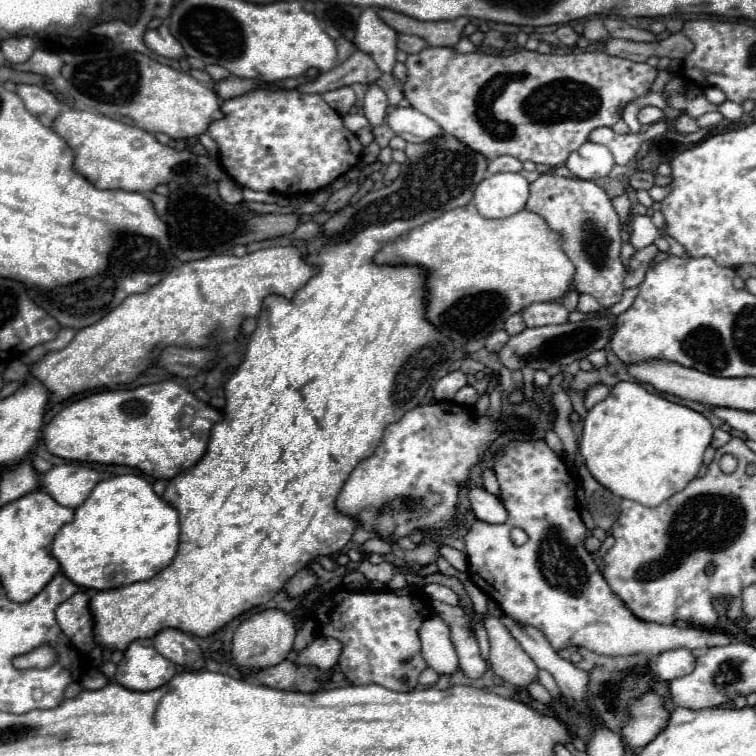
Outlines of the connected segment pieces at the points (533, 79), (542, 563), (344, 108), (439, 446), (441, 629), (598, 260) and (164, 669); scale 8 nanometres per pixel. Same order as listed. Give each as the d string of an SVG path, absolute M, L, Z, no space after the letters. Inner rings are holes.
M427 47L421 53L409 55L409 77L403 85L403 93L417 111L437 121L447 135L483 153L487 161L511 155L519 161L557 167L587 141L593 129L613 127L625 105L651 93L655 77L657 69L649 63L609 57L603 51L541 55L537 51L519 49L507 57L499 57L487 53L457 53L451 47Z
M537 439L537 441L509 441L505 447L501 447L501 449L497 451L493 471L495 471L495 475L497 475L499 489L501 489L499 499L503 501L503 505L505 505L505 509L507 509L507 513L509 513L509 519L507 519L505 523L501 523L501 525L491 525L491 523L485 523L485 521L475 519L475 523L471 525L471 529L469 529L467 535L465 535L465 553L467 553L467 563L469 563L469 579L471 579L487 597L491 597L491 599L503 609L503 613L511 615L513 619L517 619L517 621L521 621L521 623L527 623L527 625L537 627L537 629L549 639L549 643L551 643L555 649L565 649L565 647L575 645L575 647L585 647L585 649L589 649L589 651L595 651L595 653L601 653L601 655L635 655L635 653L641 653L641 655L645 655L645 657L655 657L655 655L659 655L659 653L663 653L663 651L677 649L677 647L687 647L687 649L693 649L693 651L701 651L701 649L709 649L709 647L729 645L729 643L735 641L731 635L719 633L719 631L715 631L715 629L657 625L657 623L645 623L645 621L633 617L633 613L619 601L619 597L611 593L607 581L603 579L601 571L597 569L597 565L595 565L595 561L593 561L593 555L587 551L587 547L585 547L587 527L585 527L585 523L581 521L581 515L579 515L579 509L577 509L575 481L573 481L573 477L569 475L565 461L563 461L553 449L549 449L549 445L547 445L545 441L541 441L541 439ZM513 527L521 527L521 529L529 535L529 541L527 541L525 545L515 545L515 543L511 543L509 531L511 531Z
M341 87L335 91L323 93L323 99L341 115L347 115L355 105L355 91L351 87Z
M441 401L435 405L415 407L407 411L399 423L389 425L377 451L353 469L337 497L337 509L357 519L367 531L377 531L381 537L389 535L399 539L417 529L445 527L453 519L459 485L467 479L469 469L479 461L485 447L495 441L499 429L507 427L519 427L523 431L529 431L525 427L525 421L507 419L503 427L493 425L489 417L477 417L473 409L461 407L455 401Z
M433 615L427 619L419 629L419 637L423 639L421 655L431 669L435 669L439 675L453 675L459 671L459 657L451 641L451 631L441 617Z
M543 173L537 181L529 185L531 195L527 209L539 213L549 229L559 235L561 247L575 265L573 287L579 293L593 295L603 309L621 301L623 295L623 277L625 265L619 259L621 249L621 231L619 217L613 209L613 203L605 189L593 181L583 181L577 177L561 177Z
M139 639L127 647L127 657L117 665L115 681L133 691L151 691L171 681L175 673L175 665L157 653L151 639Z

